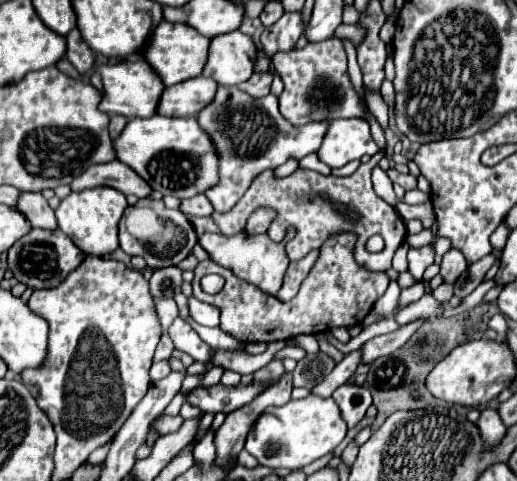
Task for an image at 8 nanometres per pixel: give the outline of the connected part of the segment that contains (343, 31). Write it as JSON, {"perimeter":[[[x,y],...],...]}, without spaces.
{"perimeter":[[[343,23],[343,25],[337,27],[335,35],[337,35],[337,37],[347,37],[347,39],[351,39],[353,43],[359,43],[359,41],[363,39],[365,31],[363,31],[359,25],[345,25],[345,23]]]}

